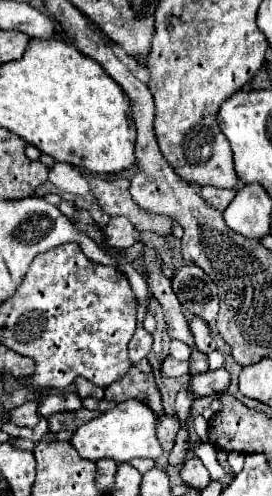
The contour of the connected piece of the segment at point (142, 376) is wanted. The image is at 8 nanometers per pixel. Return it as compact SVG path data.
M142 359L138 365L132 365L130 373L126 377L108 385L104 399L116 401L116 403L122 403L128 399L138 399L138 401L146 403L154 411L154 415L158 415L158 417L164 415L162 397L156 387L156 381L154 381L152 367L148 367L148 359Z

